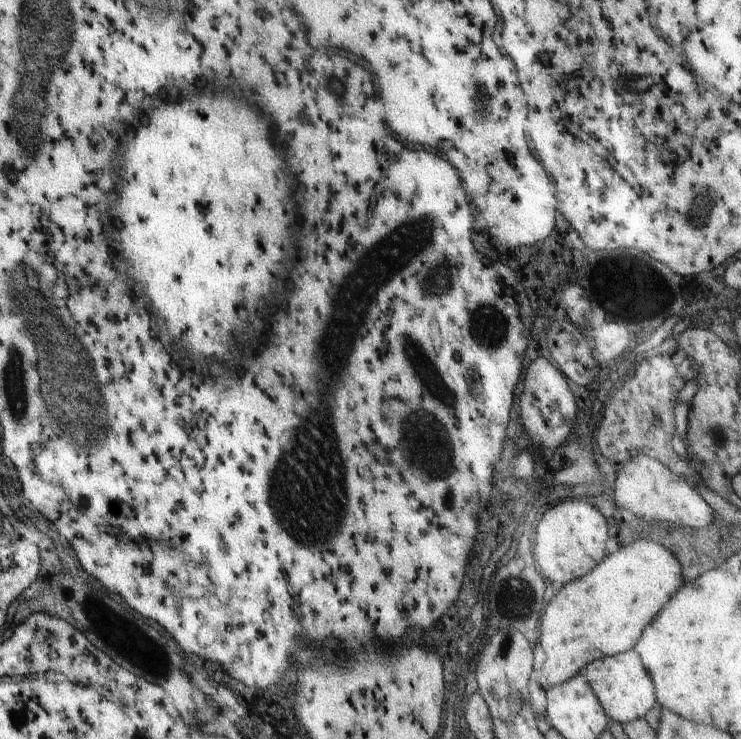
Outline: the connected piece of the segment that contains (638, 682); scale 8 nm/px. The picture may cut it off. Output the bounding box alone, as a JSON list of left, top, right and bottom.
[580,650,656,723]

